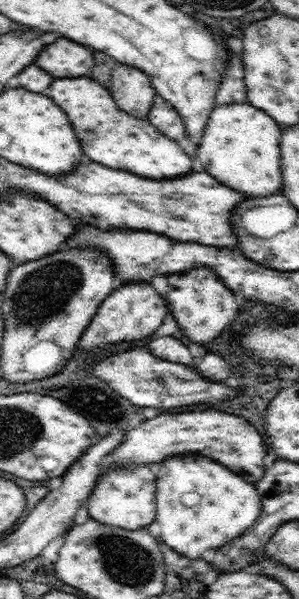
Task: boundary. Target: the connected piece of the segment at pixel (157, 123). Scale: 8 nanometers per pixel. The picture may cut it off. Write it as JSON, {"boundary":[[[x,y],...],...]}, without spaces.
{"boundary":[[[159,94],[154,97],[148,113],[148,120],[169,139],[178,141],[187,136],[185,124],[177,110]]]}

